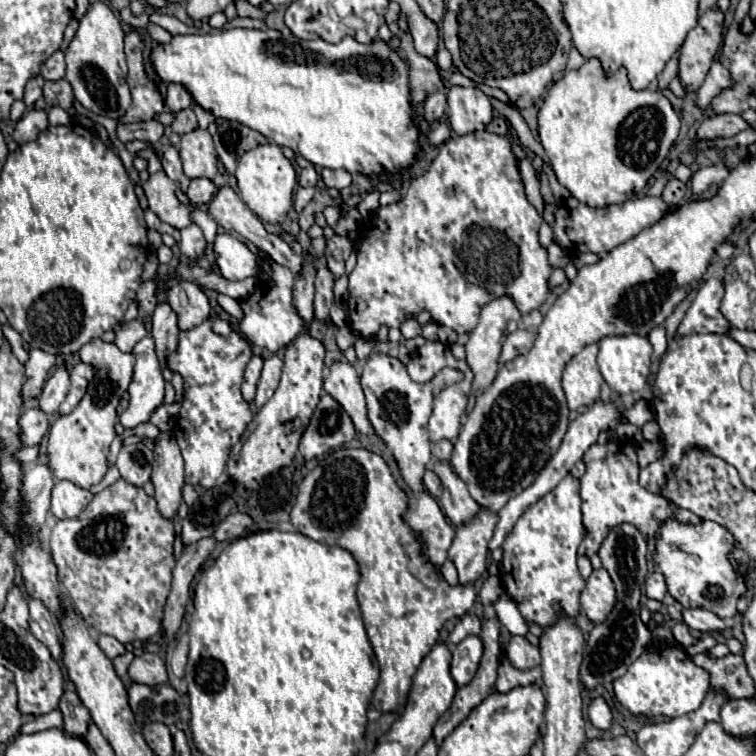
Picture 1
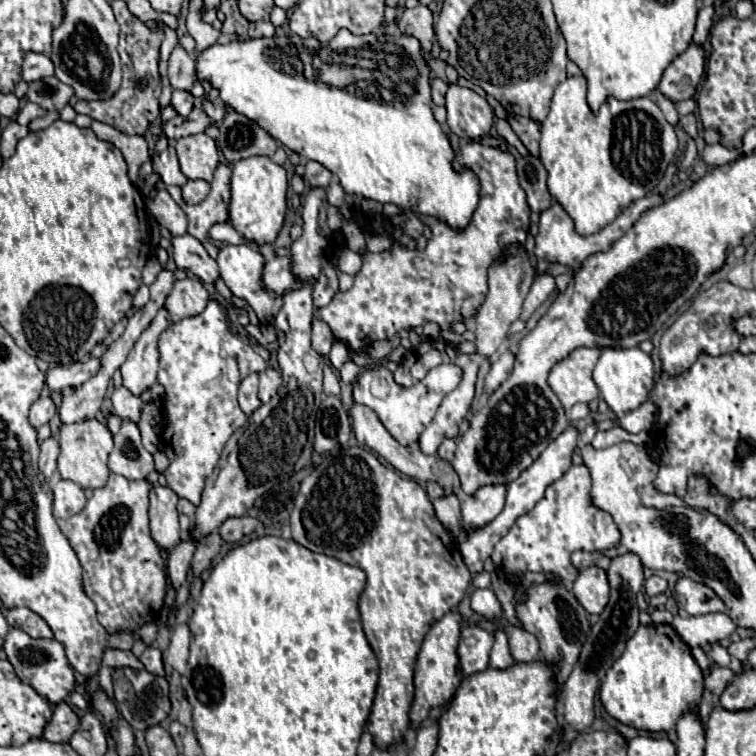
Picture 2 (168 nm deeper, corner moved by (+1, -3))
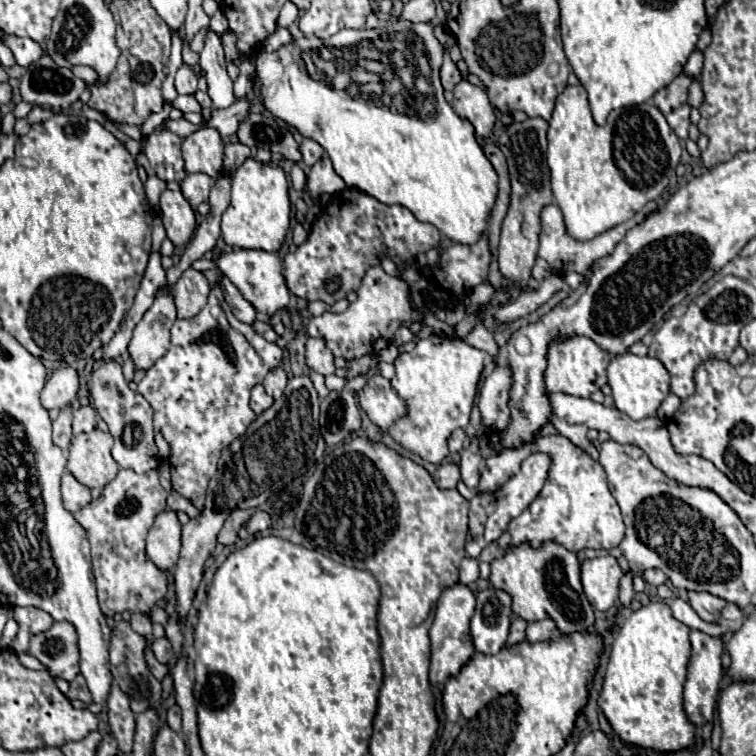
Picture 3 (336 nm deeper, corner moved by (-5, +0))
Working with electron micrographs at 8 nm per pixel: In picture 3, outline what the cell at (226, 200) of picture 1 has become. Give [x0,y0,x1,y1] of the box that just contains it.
[224,144,250,172]

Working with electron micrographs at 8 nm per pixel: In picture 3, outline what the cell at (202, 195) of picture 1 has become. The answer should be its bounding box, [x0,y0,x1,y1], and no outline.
[180,174,214,208]

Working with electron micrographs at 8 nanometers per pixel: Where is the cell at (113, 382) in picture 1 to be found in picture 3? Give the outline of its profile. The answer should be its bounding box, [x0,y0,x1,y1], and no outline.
[68,428,120,488]

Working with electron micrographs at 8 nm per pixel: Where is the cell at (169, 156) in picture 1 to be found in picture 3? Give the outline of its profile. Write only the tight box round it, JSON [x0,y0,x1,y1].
[144,128,186,182]

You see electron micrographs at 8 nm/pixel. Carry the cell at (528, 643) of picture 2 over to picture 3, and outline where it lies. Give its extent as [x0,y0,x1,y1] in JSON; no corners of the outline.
[526,618,558,642]

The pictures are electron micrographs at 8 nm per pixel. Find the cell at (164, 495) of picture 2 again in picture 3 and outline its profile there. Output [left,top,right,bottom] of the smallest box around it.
[146,510,180,570]

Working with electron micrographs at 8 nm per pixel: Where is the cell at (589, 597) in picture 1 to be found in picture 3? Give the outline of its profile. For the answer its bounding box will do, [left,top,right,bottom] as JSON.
[582,556,622,610]

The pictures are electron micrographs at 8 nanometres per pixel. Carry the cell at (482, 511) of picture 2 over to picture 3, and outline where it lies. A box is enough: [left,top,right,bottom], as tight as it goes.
[476,436,626,552]

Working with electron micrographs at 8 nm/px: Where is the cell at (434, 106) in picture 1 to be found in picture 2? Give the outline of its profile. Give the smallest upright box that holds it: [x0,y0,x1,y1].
[432,79,448,105]

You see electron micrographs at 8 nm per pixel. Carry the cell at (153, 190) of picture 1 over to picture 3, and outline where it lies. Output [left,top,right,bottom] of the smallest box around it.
[160,190,196,246]

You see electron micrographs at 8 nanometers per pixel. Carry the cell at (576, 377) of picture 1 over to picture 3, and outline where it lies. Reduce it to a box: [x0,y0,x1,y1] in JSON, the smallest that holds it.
[544,336,610,398]

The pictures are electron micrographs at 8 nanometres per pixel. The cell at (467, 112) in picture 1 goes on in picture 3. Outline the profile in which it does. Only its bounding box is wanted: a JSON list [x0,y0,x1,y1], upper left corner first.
[452,80,496,138]

